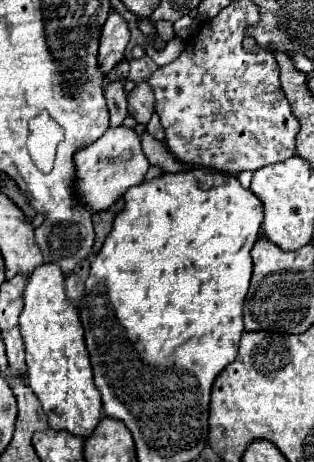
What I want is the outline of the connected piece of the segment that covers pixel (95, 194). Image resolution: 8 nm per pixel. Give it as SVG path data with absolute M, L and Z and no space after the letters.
M108 128L94 144L78 150L74 154L74 192L78 202L90 212L108 210L120 196L126 194L128 188L140 184L148 172L148 160L142 152L140 138L130 128Z

